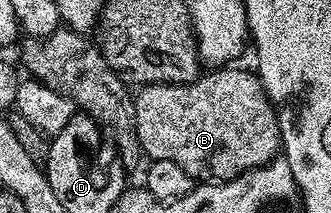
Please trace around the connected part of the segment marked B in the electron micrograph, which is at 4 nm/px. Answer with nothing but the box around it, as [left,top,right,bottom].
[135,69,281,184]

